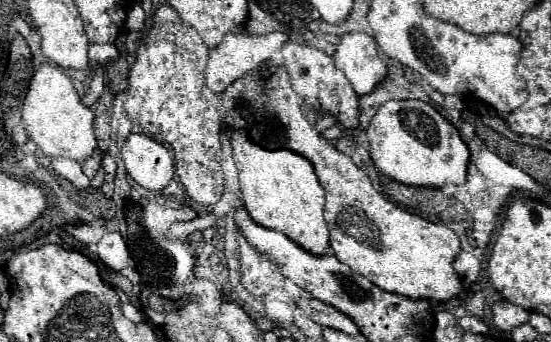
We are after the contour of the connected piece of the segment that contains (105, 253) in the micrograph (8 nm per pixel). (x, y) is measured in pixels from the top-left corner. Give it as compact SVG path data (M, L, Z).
M105 234L97 242L97 258L105 268L115 270L115 272L125 270L128 266L132 266L133 262L119 234Z

